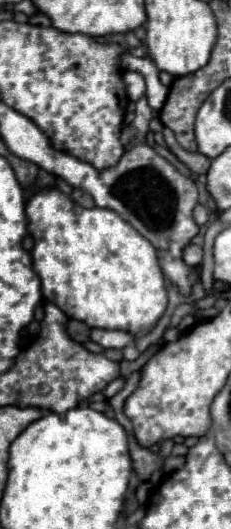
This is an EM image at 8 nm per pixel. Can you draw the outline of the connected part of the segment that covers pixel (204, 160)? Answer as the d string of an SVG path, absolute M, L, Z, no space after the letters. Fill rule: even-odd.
M167 127L163 129L163 139L165 139L167 147L175 153L175 157L177 157L181 163L185 163L191 171L195 171L195 173L207 173L207 169L209 169L209 165L211 165L211 159L209 159L209 157L205 157L205 155L201 155L201 153L193 153L193 151L183 149L183 147L177 143L173 131L167 129Z

